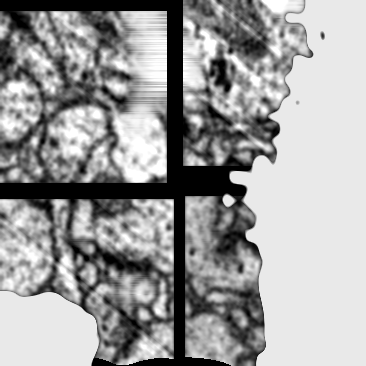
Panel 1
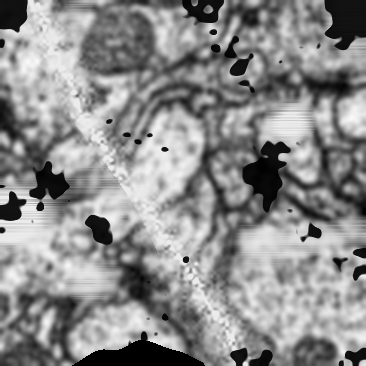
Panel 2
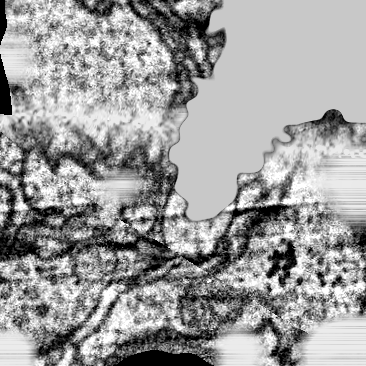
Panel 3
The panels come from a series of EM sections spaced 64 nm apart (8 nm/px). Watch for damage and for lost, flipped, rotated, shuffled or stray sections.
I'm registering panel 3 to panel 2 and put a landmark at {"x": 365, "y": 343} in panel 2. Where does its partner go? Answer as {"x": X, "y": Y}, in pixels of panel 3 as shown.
{"x": 38, "y": 0}

